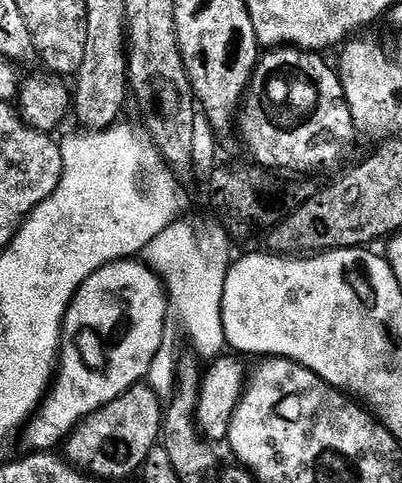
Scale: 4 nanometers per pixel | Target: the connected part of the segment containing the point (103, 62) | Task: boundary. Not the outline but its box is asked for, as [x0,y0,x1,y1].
[73,26,129,131]

